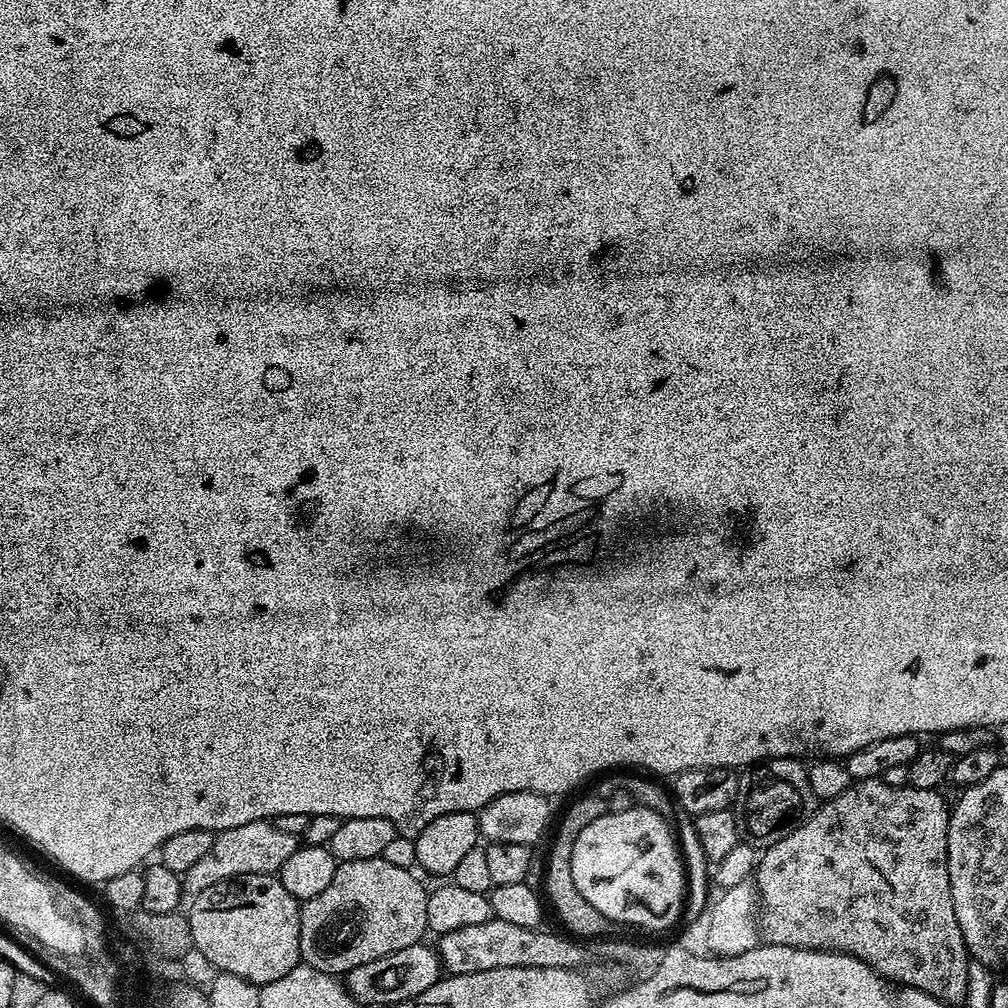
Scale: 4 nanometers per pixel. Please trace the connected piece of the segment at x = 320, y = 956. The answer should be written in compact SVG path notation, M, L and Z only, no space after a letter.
M383 856L374 858L362 858L361 860L342 860L339 861L334 870L334 878L330 878L326 890L322 894L314 894L314 898L303 901L300 904L300 959L305 964L314 966L318 970L329 974L347 974L354 970L354 966L363 966L365 962L374 962L374 958L386 958L386 954L394 954L394 950L406 950L406 946L414 946L425 939L428 932L426 922L426 902L428 901L429 889L420 885L420 880L416 877L415 871L393 866L391 862L386 862Z

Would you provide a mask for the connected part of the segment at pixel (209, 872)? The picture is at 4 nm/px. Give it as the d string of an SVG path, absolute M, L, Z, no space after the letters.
M267 820L246 822L246 826L234 826L225 832L218 832L210 854L206 854L195 866L190 866L188 872L183 873L183 891L195 894L207 888L215 889L217 886L227 885L232 882L227 880L232 880L235 876L248 878L279 873L282 862L286 862L286 858L294 854L296 847L297 836L282 834L282 830L278 830Z

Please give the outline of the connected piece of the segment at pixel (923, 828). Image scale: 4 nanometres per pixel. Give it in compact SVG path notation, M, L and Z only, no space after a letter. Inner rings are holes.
M883 778L879 780L857 780L846 790L842 790L842 794L838 794L838 798L830 798L829 800L823 801L804 823L798 825L790 834L786 834L786 838L782 838L778 842L774 842L770 847L763 849L759 853L758 863L754 873L754 883L758 893L758 927L760 929L761 941L766 944L790 946L791 948L809 948L810 950L818 950L819 952L844 952L847 956L853 956L869 964L879 976L884 977L885 981L892 982L892 980L897 980L897 985L922 990L926 994L930 994L934 998L944 1001L945 1005L948 1006L962 1003L968 996L968 964L970 965L970 957L966 942L962 938L962 930L958 926L958 918L954 914L954 898L950 894L950 874L948 873L948 813L950 808L947 803L944 805L944 800L939 796L940 794L935 788L918 790L911 786L907 788L903 788L902 786L886 786Z

